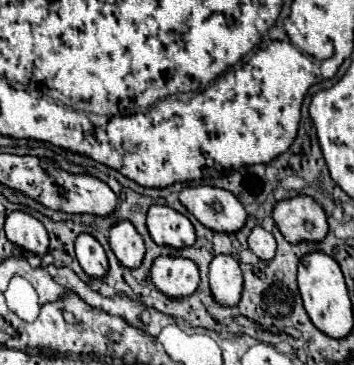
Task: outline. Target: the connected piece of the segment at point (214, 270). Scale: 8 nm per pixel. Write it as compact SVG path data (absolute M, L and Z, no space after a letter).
M218 255L210 263L210 289L218 305L234 307L242 297L242 271L234 257Z

